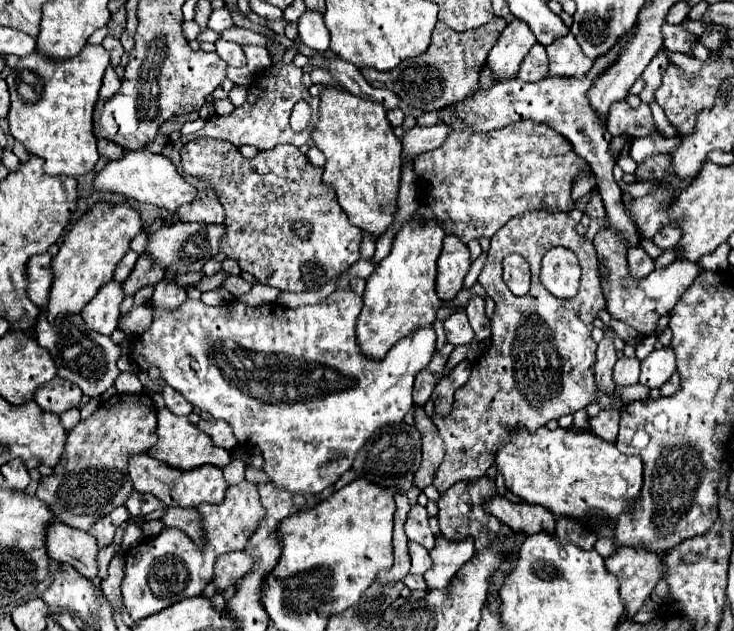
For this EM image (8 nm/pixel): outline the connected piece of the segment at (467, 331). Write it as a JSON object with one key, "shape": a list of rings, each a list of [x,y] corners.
{"shape":[[[464,311],[450,315],[444,321],[444,329],[446,329],[448,343],[452,343],[452,345],[472,345],[476,341],[476,333],[472,331]]]}

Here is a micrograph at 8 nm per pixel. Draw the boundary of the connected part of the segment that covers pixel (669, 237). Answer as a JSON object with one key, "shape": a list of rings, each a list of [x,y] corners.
{"shape":[[[662,227],[656,235],[654,235],[654,243],[660,247],[660,249],[672,249],[676,243],[678,243],[678,239],[680,239],[680,229],[676,229],[676,227]]]}

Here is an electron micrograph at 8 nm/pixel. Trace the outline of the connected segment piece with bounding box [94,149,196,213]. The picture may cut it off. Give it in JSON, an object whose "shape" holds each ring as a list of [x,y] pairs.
{"shape":[[[146,149],[138,151],[126,151],[122,159],[110,161],[94,179],[94,191],[104,193],[120,193],[126,199],[134,199],[138,203],[152,203],[156,207],[168,209],[174,213],[180,205],[190,203],[196,197],[194,185],[190,185],[182,175],[178,175],[174,163],[170,163],[166,157],[150,153]]]}

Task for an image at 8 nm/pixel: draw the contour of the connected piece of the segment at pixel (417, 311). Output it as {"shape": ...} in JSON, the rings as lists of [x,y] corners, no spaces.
{"shape":[[[416,217],[406,221],[406,225],[398,231],[390,255],[384,257],[376,271],[366,279],[362,295],[364,307],[356,321],[356,343],[362,355],[380,361],[396,341],[436,319],[436,311],[442,301],[436,297],[434,279],[444,235],[446,233],[438,221],[416,221]]]}

